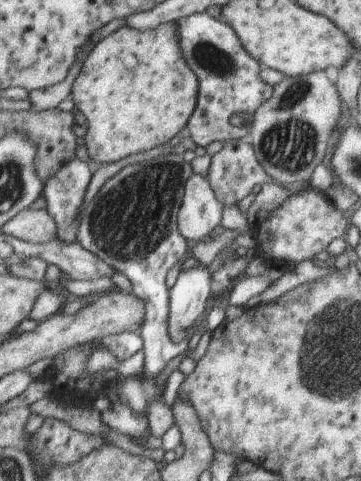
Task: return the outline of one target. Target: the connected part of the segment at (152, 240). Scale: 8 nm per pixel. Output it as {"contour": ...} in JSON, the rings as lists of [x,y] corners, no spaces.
{"contour":[[[175,151],[163,152],[152,160],[129,165],[109,179],[95,199],[87,206],[79,231],[79,243],[103,258],[118,272],[127,275],[133,283],[133,292],[147,302],[147,322],[141,334],[144,340],[145,376],[137,378],[137,376],[131,375],[125,382],[114,379],[107,384],[104,391],[105,394],[111,394],[111,392],[119,394],[120,402],[132,406],[135,409],[135,414],[139,414],[139,416],[149,414],[151,402],[165,398],[165,388],[159,384],[159,380],[163,378],[163,374],[165,374],[167,366],[173,362],[173,358],[177,358],[179,354],[187,354],[187,350],[191,346],[189,340],[181,343],[175,342],[170,334],[172,292],[167,286],[167,274],[177,262],[183,258],[186,259],[189,254],[189,242],[187,242],[189,240],[183,236],[179,216],[188,182],[193,176],[195,173],[191,163],[187,162],[181,153]]]}

